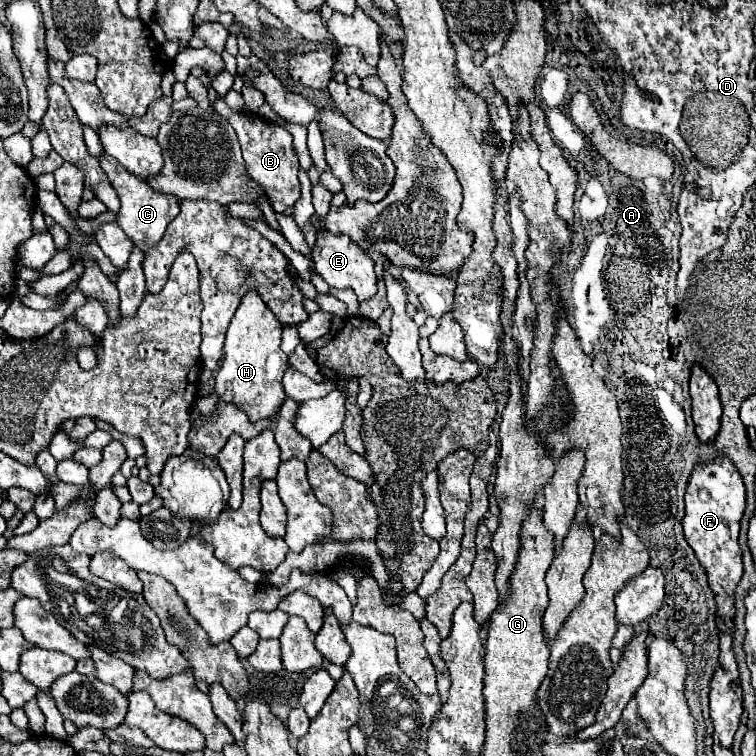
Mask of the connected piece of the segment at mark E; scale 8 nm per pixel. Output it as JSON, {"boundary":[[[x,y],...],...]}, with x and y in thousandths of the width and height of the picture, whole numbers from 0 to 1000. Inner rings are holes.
{"boundary":[[[421,306],[421,316],[413,327],[413,345],[415,345],[415,356],[421,364],[429,366],[429,372],[437,377],[437,380],[444,380],[444,382],[458,382],[458,380],[466,380],[468,388],[474,390],[474,398],[481,398],[487,393],[492,393],[497,388],[497,364],[495,364],[495,345],[460,313],[460,311],[437,311],[437,306]]]}

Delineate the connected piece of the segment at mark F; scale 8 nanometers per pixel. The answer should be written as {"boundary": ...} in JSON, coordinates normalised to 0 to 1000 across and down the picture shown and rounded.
{"boundary":[[[950,604],[944,607],[942,615],[921,615],[907,647],[907,681],[902,687],[902,697],[905,697],[905,708],[910,721],[918,726],[923,742],[929,745],[929,750],[937,758],[937,771],[942,776],[942,782],[947,784],[947,795],[950,800],[955,800],[952,795],[971,795],[971,779],[981,763],[981,729],[976,724],[976,705],[979,705],[979,687],[984,681],[987,673],[987,652],[984,652],[984,639],[979,626],[974,623],[974,618],[958,607]]]}

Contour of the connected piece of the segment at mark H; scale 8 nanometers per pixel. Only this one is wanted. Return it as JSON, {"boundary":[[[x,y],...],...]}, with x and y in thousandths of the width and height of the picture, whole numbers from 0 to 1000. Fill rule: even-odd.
{"boundary":[[[336,382],[325,385],[299,440],[296,480],[286,493],[283,517],[291,528],[317,536],[333,557],[365,552],[378,525],[373,515],[373,496],[381,485],[381,470],[370,464],[370,448],[373,430],[365,427],[365,417],[352,409],[352,401]]]}

